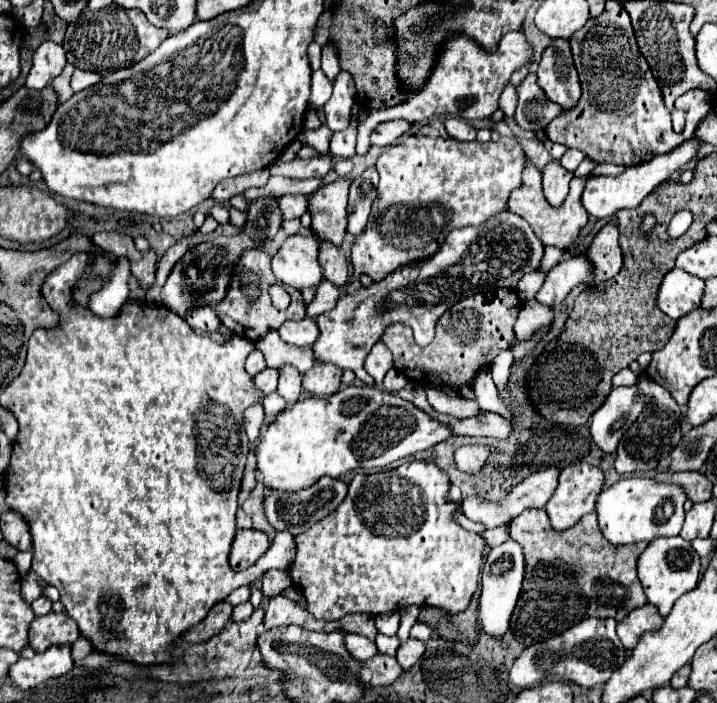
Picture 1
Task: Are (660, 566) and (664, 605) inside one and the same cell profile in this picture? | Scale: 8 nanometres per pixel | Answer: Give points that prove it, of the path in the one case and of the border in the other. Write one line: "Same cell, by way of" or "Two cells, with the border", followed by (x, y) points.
Same cell, by way of (666, 574)

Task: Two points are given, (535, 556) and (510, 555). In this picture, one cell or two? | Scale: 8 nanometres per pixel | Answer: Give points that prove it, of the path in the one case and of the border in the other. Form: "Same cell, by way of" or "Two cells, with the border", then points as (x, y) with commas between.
Two cells, with the border (510, 538), (522, 547), (526, 561), (522, 591), (510, 620), (510, 632)

